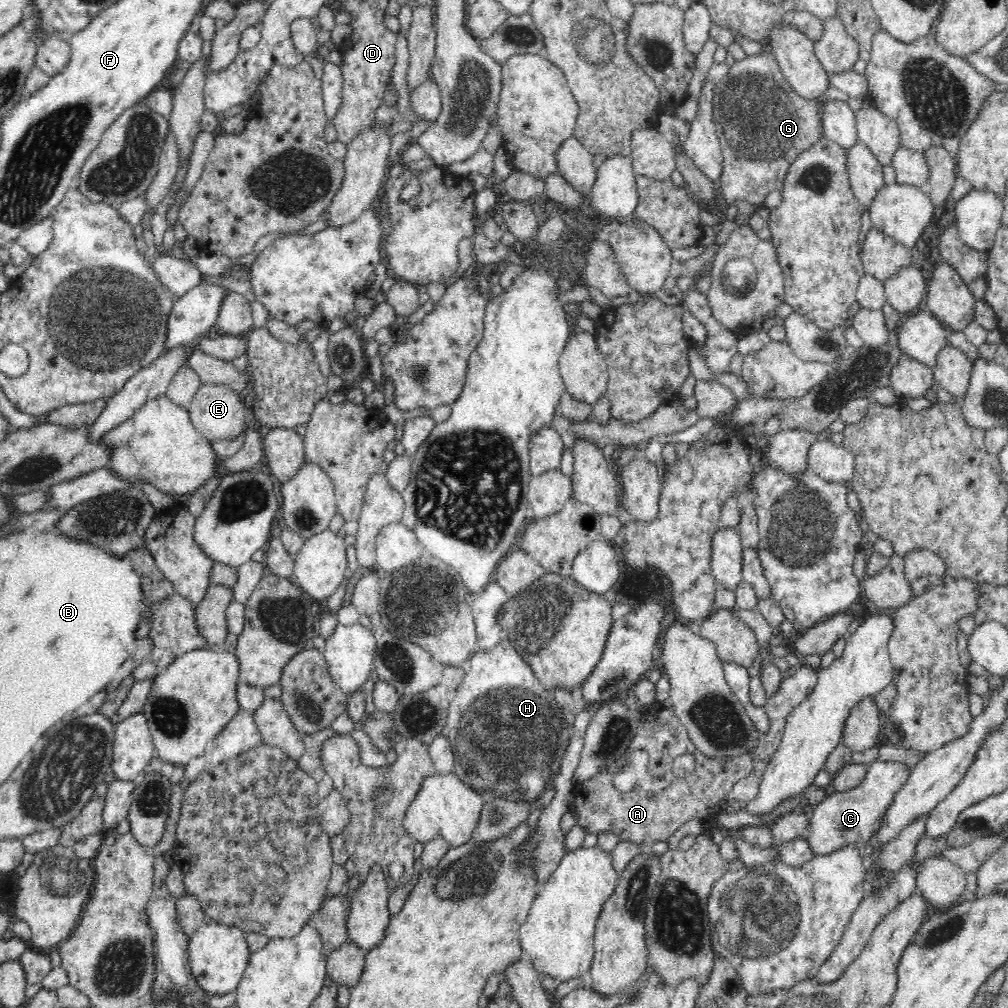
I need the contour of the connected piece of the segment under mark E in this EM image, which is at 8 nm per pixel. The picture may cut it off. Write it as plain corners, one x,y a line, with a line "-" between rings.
219,383
202,384
193,396
187,411
192,424
209,439
228,440
238,438
249,427
249,413
244,405
243,395

